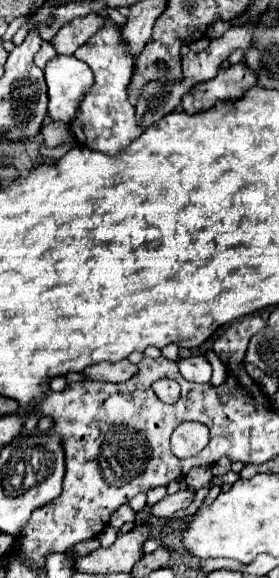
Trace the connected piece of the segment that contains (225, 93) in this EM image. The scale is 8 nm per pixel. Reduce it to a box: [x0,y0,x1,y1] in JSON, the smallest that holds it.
[182,61,256,115]

